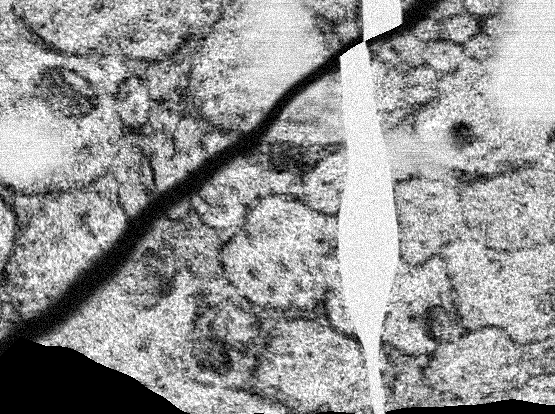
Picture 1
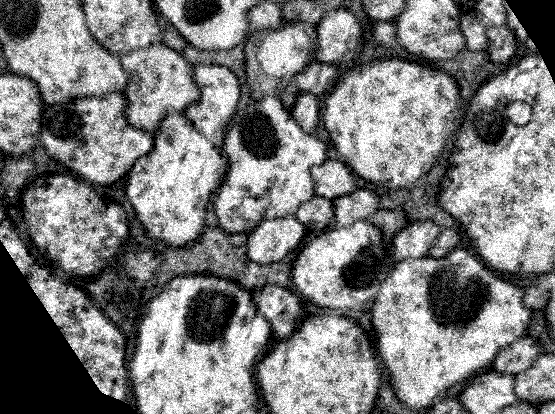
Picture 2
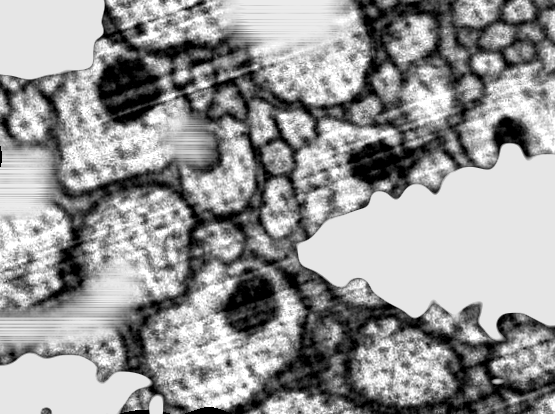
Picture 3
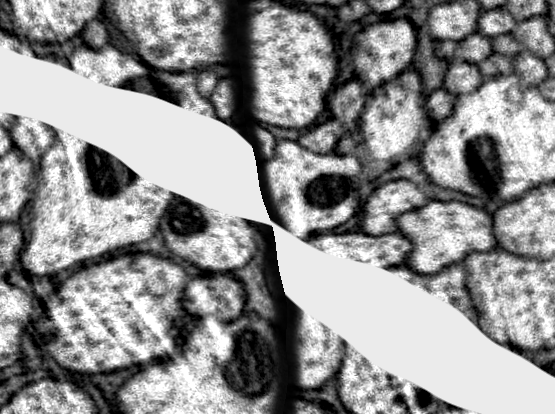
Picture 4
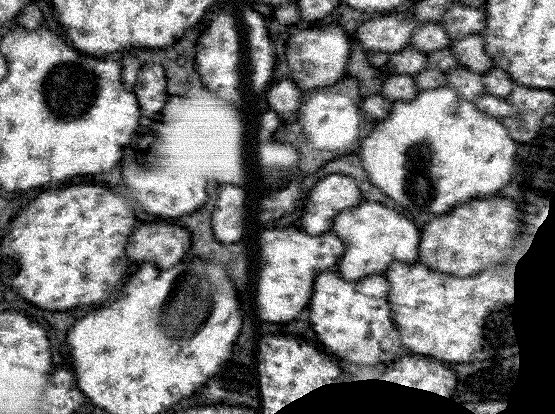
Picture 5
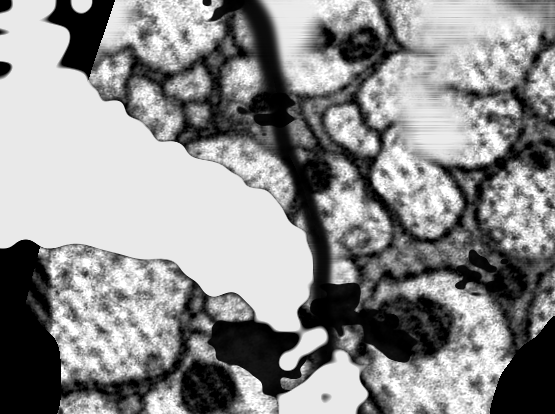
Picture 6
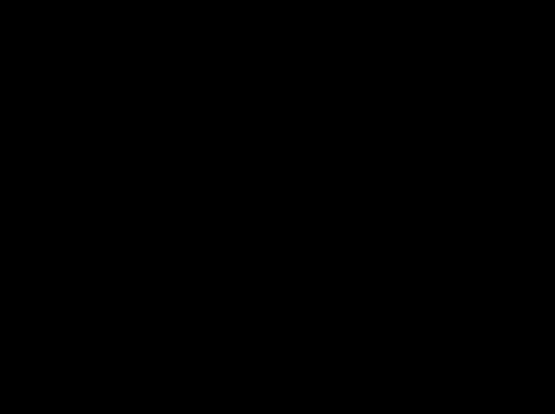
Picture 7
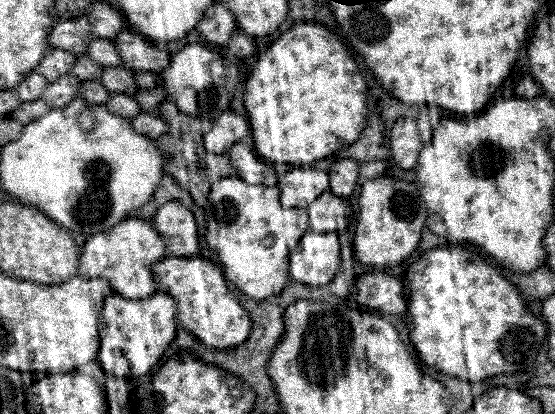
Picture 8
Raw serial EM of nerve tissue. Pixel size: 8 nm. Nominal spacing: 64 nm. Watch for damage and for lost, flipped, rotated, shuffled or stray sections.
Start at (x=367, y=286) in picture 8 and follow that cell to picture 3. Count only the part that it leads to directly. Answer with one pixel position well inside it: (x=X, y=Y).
(x=220, y=239)

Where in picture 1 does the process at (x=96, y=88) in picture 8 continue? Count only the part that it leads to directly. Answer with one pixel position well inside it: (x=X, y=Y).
(x=483, y=45)

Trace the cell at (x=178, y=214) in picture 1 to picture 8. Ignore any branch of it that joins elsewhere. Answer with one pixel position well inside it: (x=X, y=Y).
(x=313, y=262)

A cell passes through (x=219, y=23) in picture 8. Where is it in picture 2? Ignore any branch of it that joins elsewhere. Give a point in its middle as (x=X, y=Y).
(x=385, y=0)

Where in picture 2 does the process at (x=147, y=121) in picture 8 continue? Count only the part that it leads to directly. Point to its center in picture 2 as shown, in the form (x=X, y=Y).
(x=266, y=14)

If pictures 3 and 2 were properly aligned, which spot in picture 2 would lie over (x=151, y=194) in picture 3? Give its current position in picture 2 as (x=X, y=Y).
(x=358, y=338)

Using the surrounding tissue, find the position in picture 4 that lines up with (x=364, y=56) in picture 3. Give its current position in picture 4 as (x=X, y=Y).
(x=328, y=76)

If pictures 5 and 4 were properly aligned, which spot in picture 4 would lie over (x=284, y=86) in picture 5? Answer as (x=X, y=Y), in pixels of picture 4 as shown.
(x=346, y=87)

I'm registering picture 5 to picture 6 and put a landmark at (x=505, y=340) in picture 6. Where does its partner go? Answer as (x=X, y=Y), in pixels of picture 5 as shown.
(x=183, y=392)

